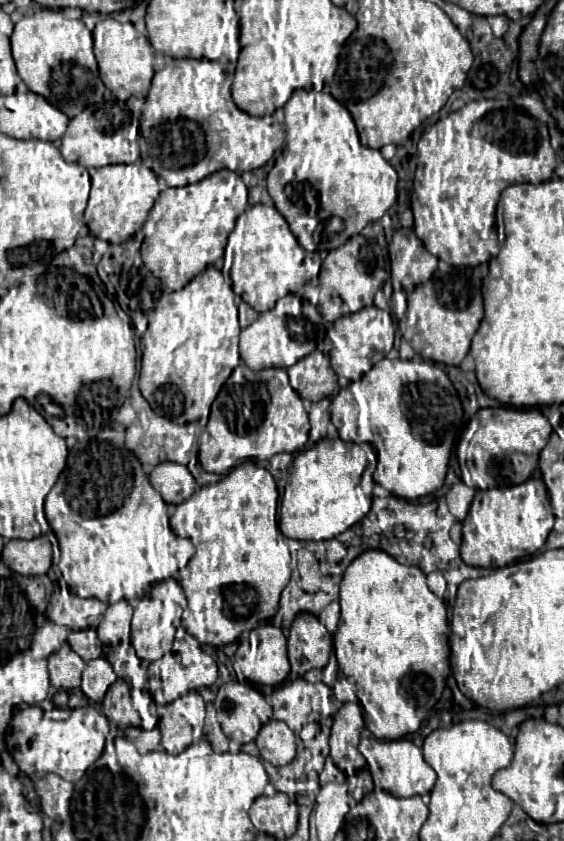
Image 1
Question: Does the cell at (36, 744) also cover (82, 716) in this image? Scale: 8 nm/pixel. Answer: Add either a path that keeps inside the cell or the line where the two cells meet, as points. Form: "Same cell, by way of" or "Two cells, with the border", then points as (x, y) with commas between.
Same cell, by way of (59, 743), (75, 723)

